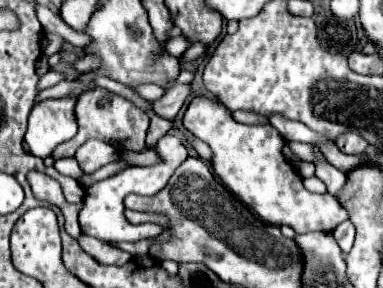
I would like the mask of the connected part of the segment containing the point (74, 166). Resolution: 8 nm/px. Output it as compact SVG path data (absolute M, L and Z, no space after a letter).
M64 158L64 160L56 160L54 162L54 168L60 172L60 174L66 174L66 176L72 176L76 180L80 180L84 176L84 172L80 170L78 162L74 158Z

